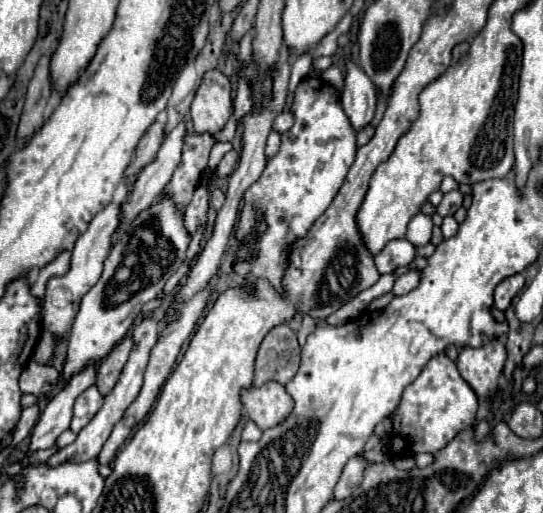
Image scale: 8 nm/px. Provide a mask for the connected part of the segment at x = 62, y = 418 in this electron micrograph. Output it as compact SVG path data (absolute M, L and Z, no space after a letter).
M93 366L85 368L81 374L71 378L71 382L67 386L63 386L63 390L45 406L45 410L41 412L41 416L33 428L27 456L31 456L37 450L51 448L55 444L57 436L61 432L69 430L75 398L83 390L87 390L91 384L95 384L95 368Z

